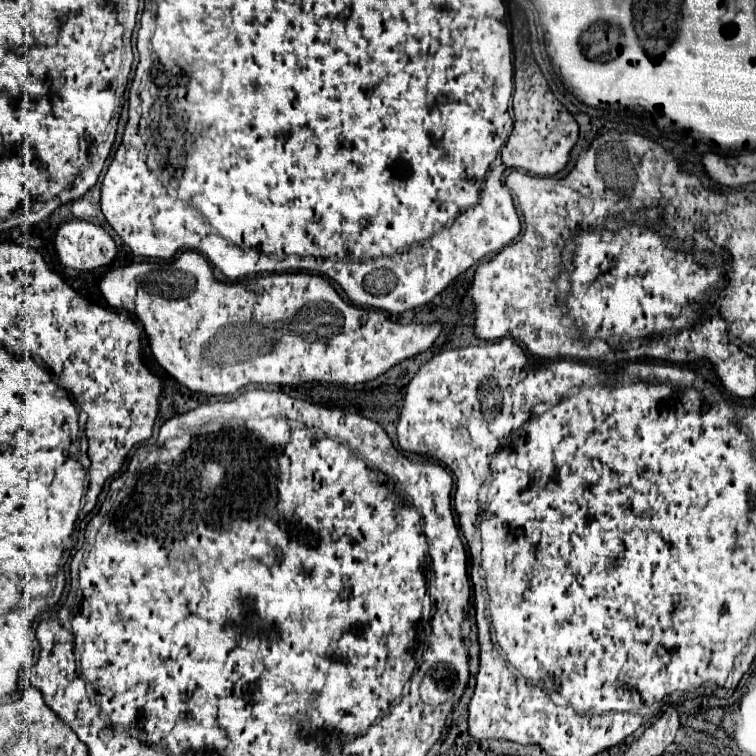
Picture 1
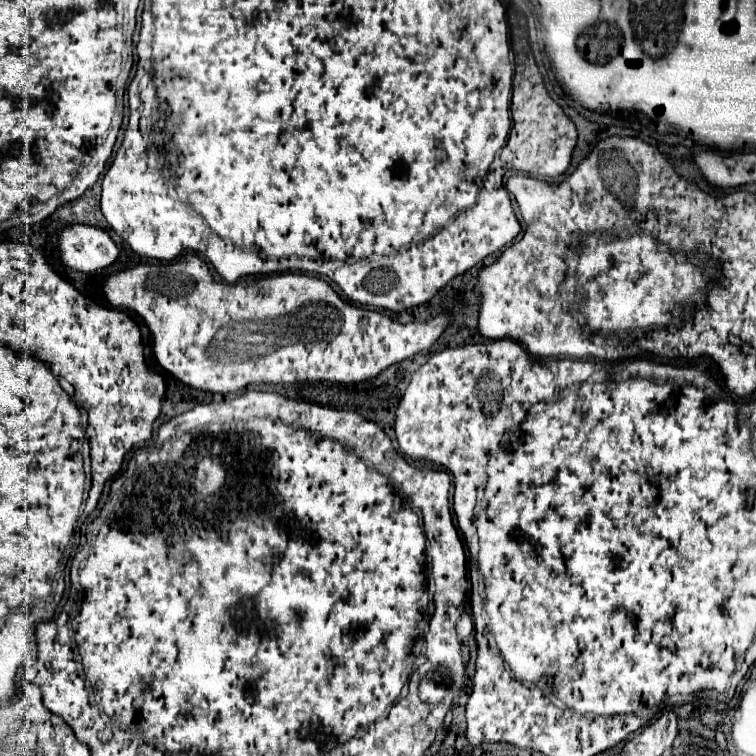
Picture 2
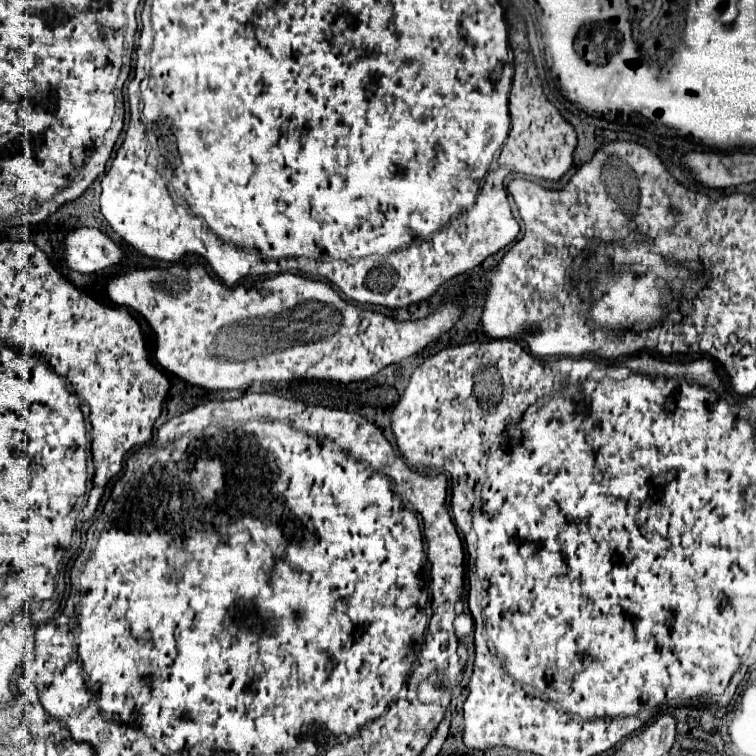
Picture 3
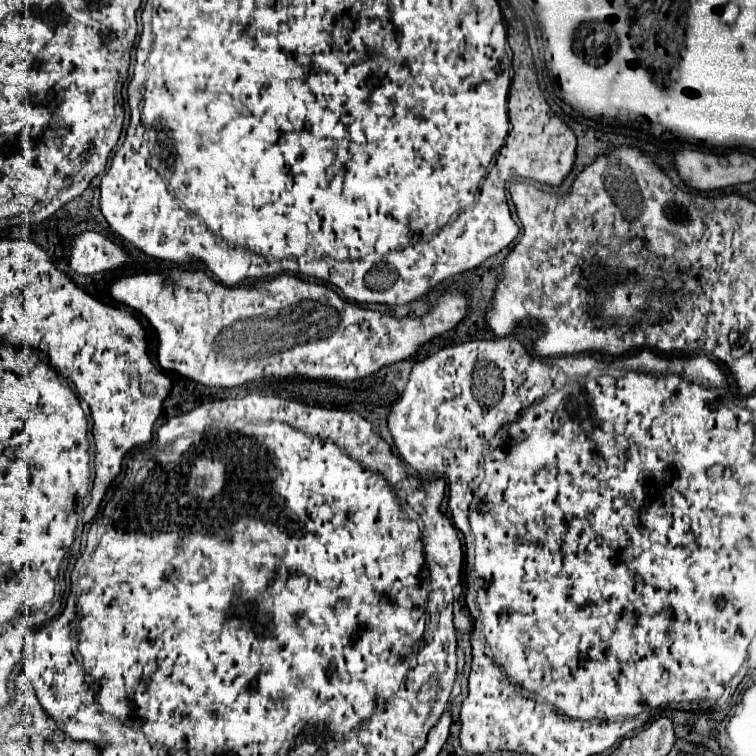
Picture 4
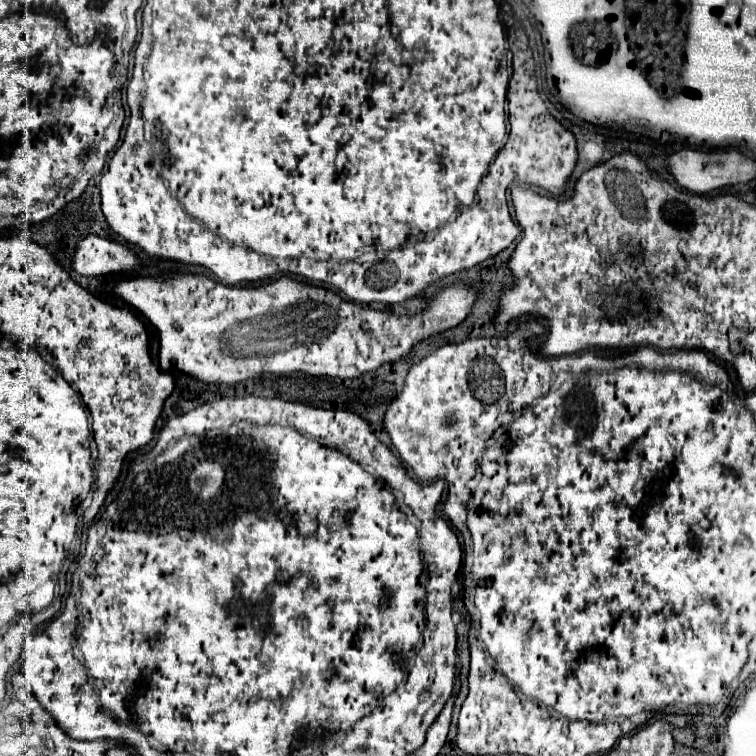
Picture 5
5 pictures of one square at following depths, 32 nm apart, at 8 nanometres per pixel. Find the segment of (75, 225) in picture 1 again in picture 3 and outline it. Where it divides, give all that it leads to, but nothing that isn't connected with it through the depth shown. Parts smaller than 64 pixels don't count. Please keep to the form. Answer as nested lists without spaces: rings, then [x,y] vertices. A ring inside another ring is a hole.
[[[80,228],[66,236],[66,262],[80,274],[94,274],[122,262],[120,248],[96,228]]]

